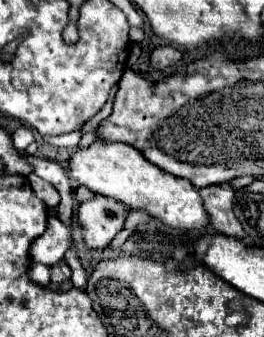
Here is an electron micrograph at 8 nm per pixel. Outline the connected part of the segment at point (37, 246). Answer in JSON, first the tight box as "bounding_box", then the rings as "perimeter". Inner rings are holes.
{"bounding_box":[30,217,70,265],"perimeter":[[[50,217],[46,231],[30,245],[30,257],[32,261],[44,265],[56,265],[64,259],[68,245],[70,245],[70,229],[56,217]]]}

